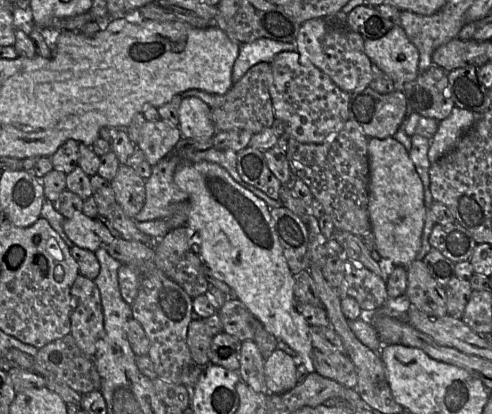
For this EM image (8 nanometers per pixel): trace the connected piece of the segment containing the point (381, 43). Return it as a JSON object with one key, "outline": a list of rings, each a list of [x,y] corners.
{"outline":[[[393,26],[379,39],[365,39],[364,50],[371,62],[388,75],[396,87],[411,83],[419,75],[419,52],[407,37],[402,26]]]}

